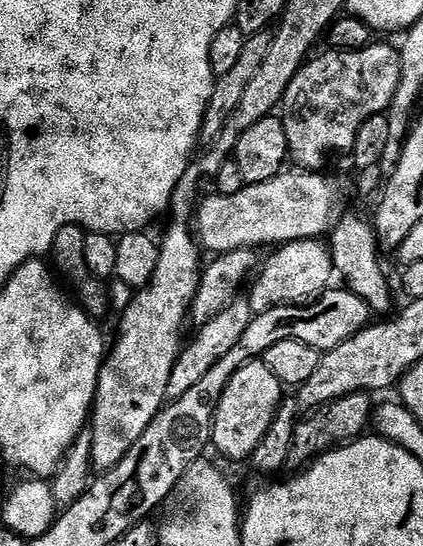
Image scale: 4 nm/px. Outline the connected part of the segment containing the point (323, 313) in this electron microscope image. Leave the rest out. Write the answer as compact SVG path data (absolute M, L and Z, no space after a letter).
M327 289L314 301L307 301L302 305L272 306L262 312L264 315L256 314L250 322L259 325L261 333L253 333L253 335L261 335L261 339L259 343L251 343L251 345L257 345L264 352L277 341L296 339L308 343L310 347L319 348L320 352L332 351L341 341L356 335L372 322L373 312L366 301L348 289L333 290Z

